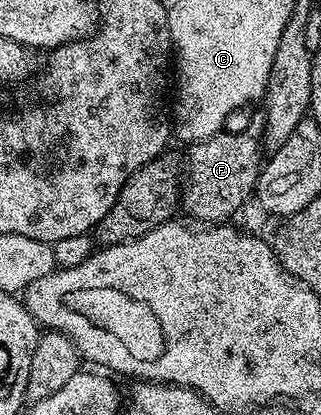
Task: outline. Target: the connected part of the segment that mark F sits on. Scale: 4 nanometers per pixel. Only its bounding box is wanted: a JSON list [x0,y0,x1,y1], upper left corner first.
[180,128,264,223]

